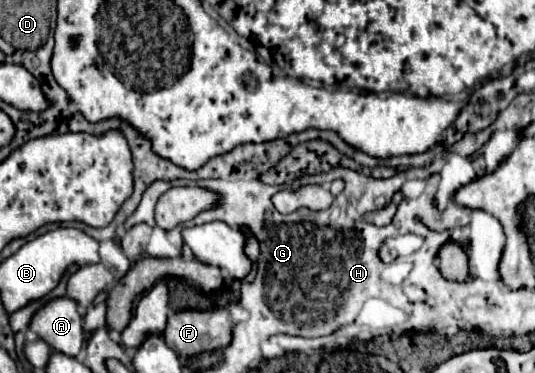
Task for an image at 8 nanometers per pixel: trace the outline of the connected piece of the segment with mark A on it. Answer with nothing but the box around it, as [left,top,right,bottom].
[30,297,84,357]

